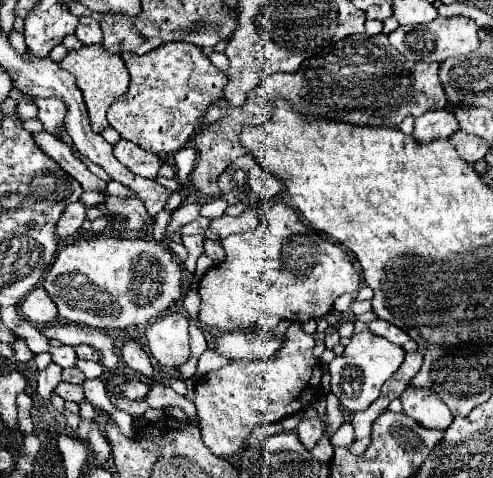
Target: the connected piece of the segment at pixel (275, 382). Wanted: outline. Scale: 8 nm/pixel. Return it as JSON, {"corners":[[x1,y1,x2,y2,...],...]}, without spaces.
{"corners":[[293,323,289,327,289,339,277,357,265,361,231,361,201,377,195,387,195,407,207,449,217,457,233,455,243,447,243,441,255,427,277,423,309,407,315,397,309,387,319,387,323,373,319,361,313,357,313,347,315,339,299,323]]}

